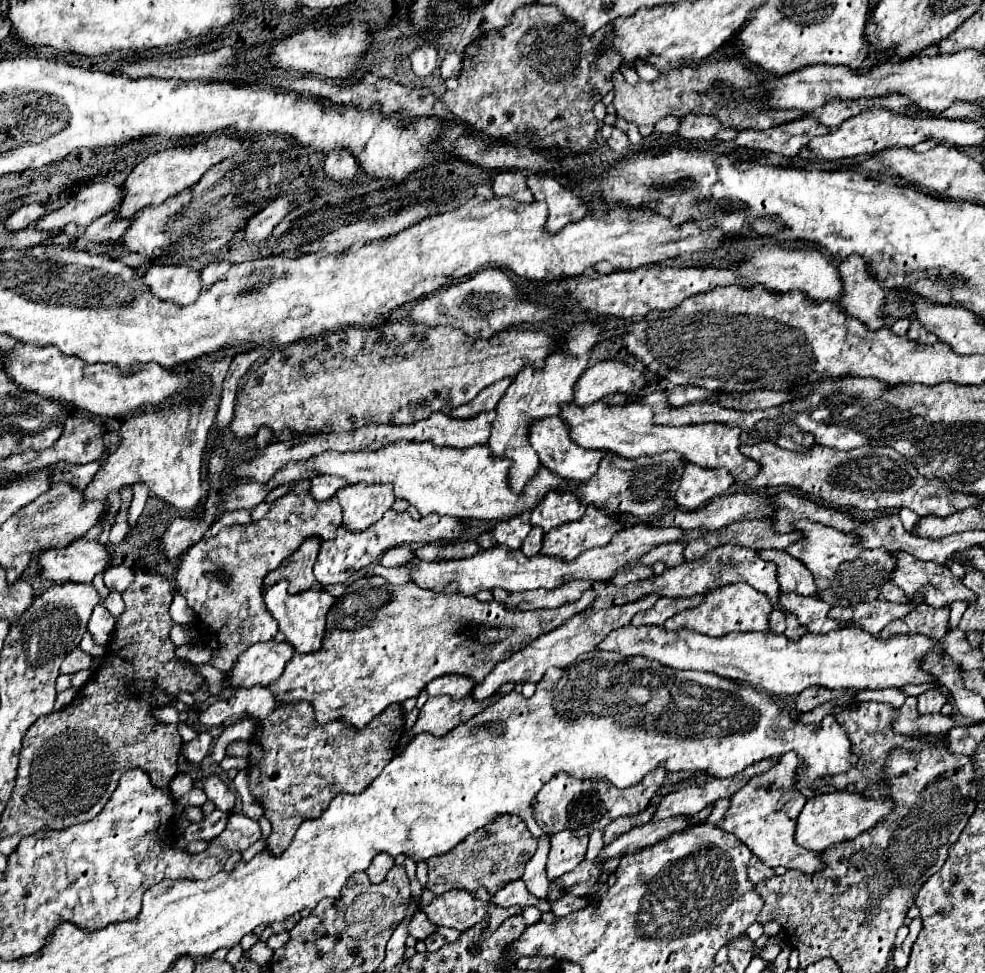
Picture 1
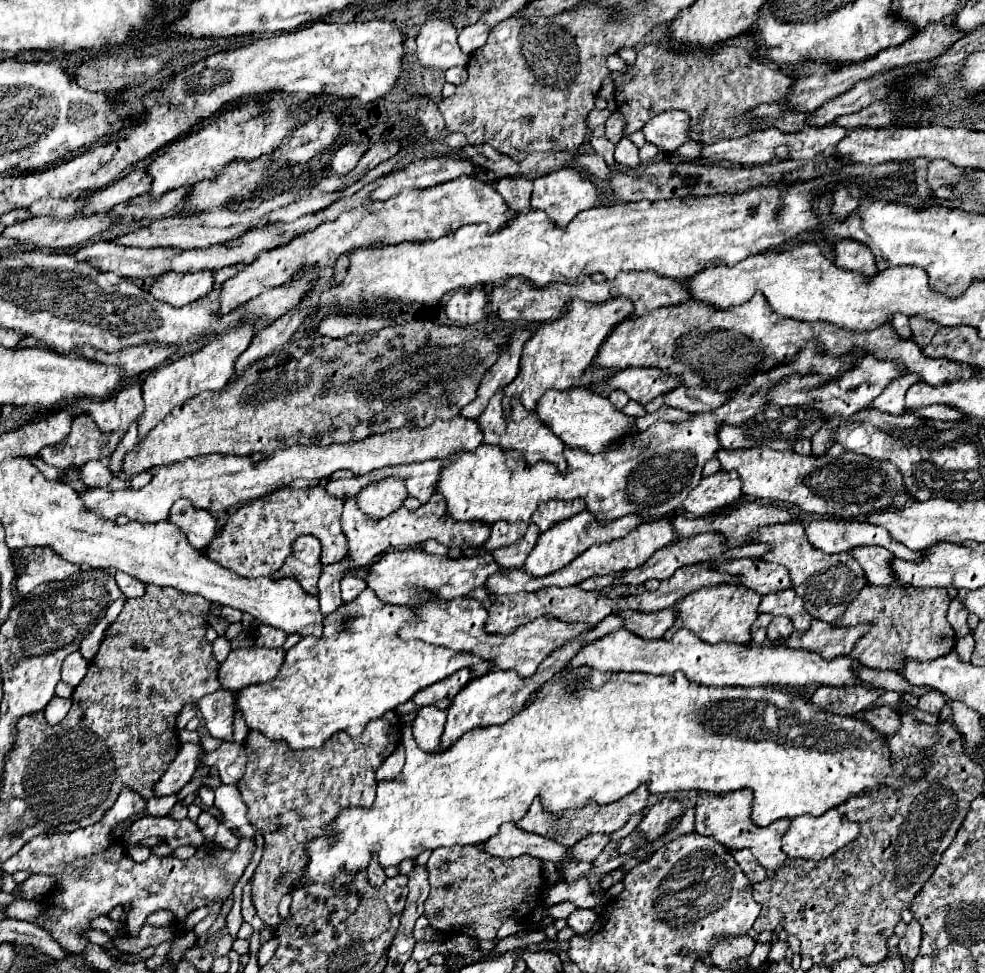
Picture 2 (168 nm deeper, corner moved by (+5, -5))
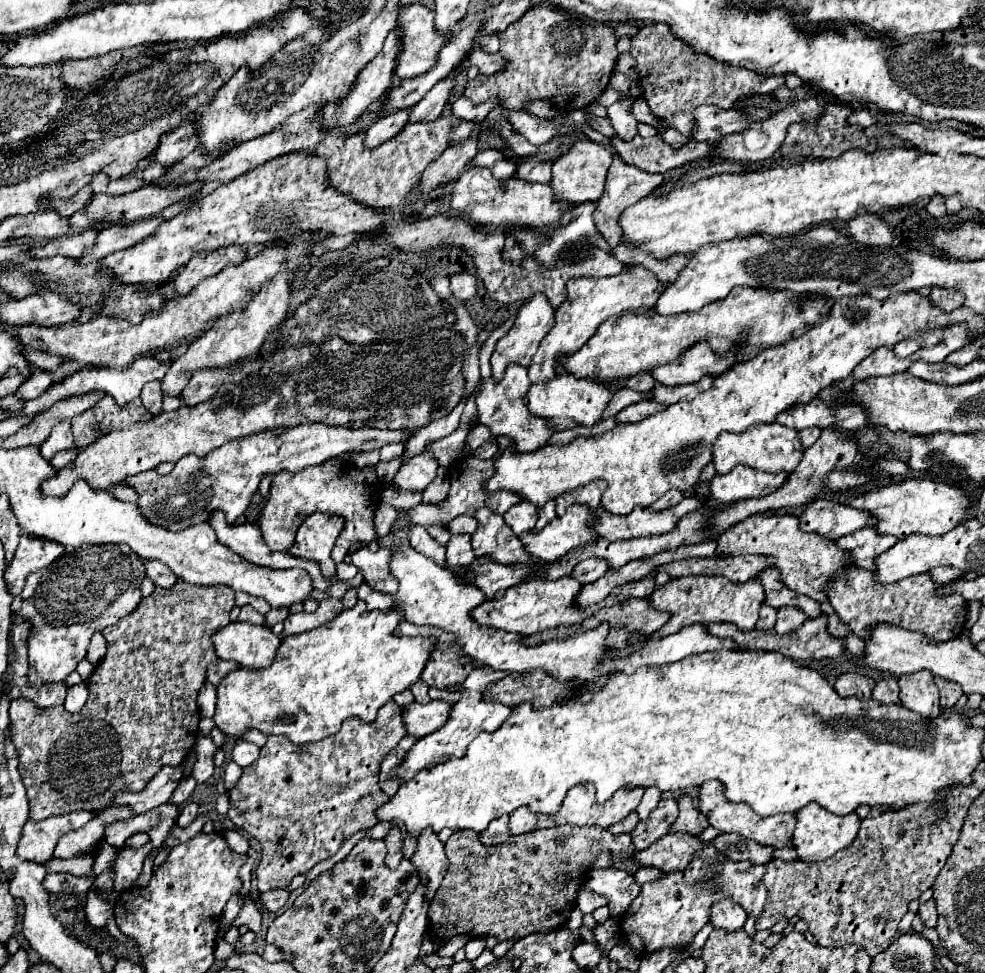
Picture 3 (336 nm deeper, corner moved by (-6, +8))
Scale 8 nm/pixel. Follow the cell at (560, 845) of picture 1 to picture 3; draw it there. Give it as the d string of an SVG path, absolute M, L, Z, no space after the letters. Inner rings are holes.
M632 811L632 813L628 813L623 819L614 823L608 831L614 833L614 835L618 835L618 833L630 833L636 827L636 823L638 823L638 815L636 815L636 811Z

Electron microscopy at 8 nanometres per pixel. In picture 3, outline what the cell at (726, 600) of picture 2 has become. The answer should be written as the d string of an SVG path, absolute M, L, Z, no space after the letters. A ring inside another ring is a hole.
M696 575L696 577L680 577L670 579L664 587L656 589L650 597L650 605L658 611L668 611L672 617L670 621L652 633L652 637L664 637L670 633L680 631L686 625L694 623L734 623L740 631L752 631L758 619L758 609L764 603L764 587L758 583L758 579L752 579L750 583L728 583L724 577L708 577L708 575Z

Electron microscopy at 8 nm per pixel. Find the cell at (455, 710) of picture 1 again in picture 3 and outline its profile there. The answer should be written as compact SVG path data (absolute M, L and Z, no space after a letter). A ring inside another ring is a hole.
M430 701L428 705L410 703L406 709L402 709L402 719L406 733L420 739L444 725L444 721L450 715L450 705L446 701Z

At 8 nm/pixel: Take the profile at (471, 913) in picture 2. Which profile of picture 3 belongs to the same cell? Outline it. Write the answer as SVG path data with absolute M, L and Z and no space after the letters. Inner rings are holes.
M562 825L552 829L540 829L512 837L510 841L494 847L482 845L478 833L474 831L454 831L454 835L446 841L446 857L450 861L450 867L438 893L432 899L432 907L428 909L430 937L444 943L450 941L454 935L494 935L498 941L516 941L524 935L554 931L566 925L570 911L576 907L576 897L582 885L588 881L590 865L602 851L614 855L614 869L622 869L630 875L634 875L640 869L640 863L634 861L636 849L632 847L630 835L612 835L610 831L600 827Z

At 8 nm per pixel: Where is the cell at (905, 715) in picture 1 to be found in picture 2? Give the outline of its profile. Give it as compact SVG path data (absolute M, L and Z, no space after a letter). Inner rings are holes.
M881 706L881 708L869 710L867 716L865 716L865 720L867 720L877 732L885 734L887 738L891 738L891 736L897 732L897 728L901 726L901 714L895 712L895 710L891 710L889 706Z

